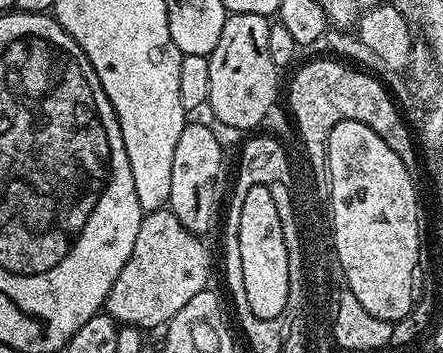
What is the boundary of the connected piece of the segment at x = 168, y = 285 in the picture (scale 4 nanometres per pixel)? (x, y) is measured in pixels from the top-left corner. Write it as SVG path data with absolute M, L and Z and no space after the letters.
M171 208L147 211L140 219L138 236L134 236L130 260L118 272L103 309L117 323L138 326L144 332L155 326L167 327L169 320L209 285L212 258L200 242L203 241L182 225Z

